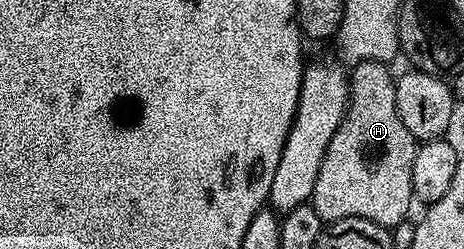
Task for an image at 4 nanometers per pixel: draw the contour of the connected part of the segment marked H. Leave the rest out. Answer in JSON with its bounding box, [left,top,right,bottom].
[309,61,417,227]

